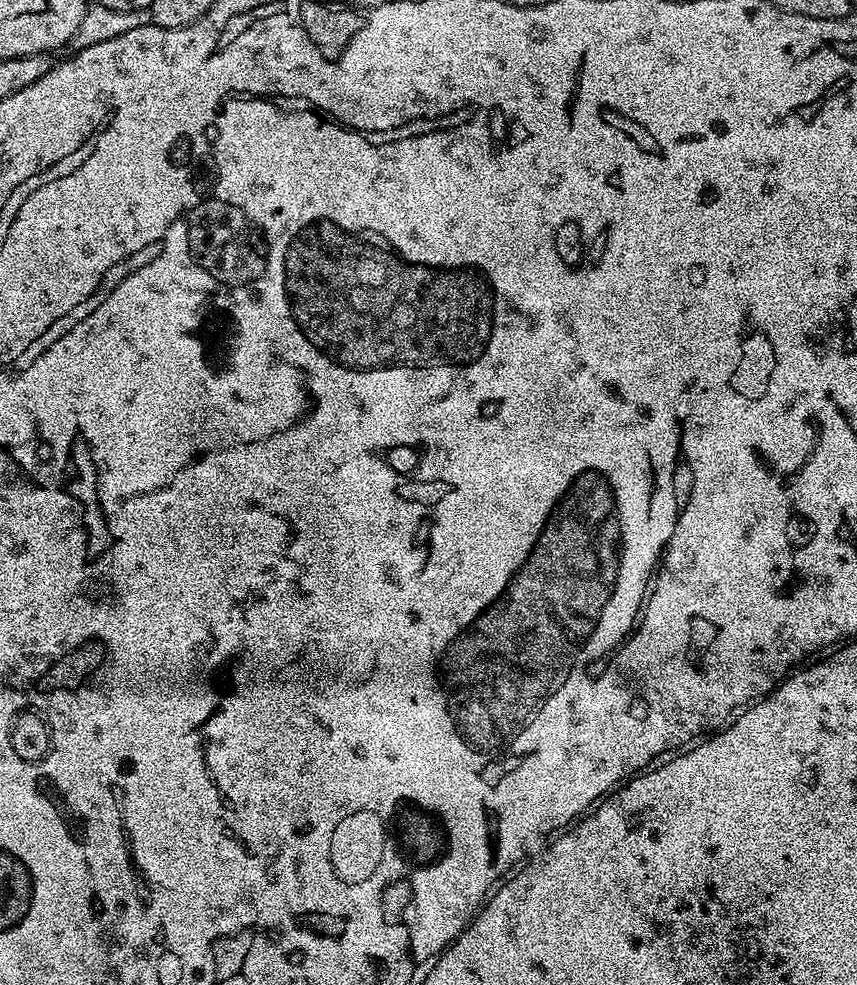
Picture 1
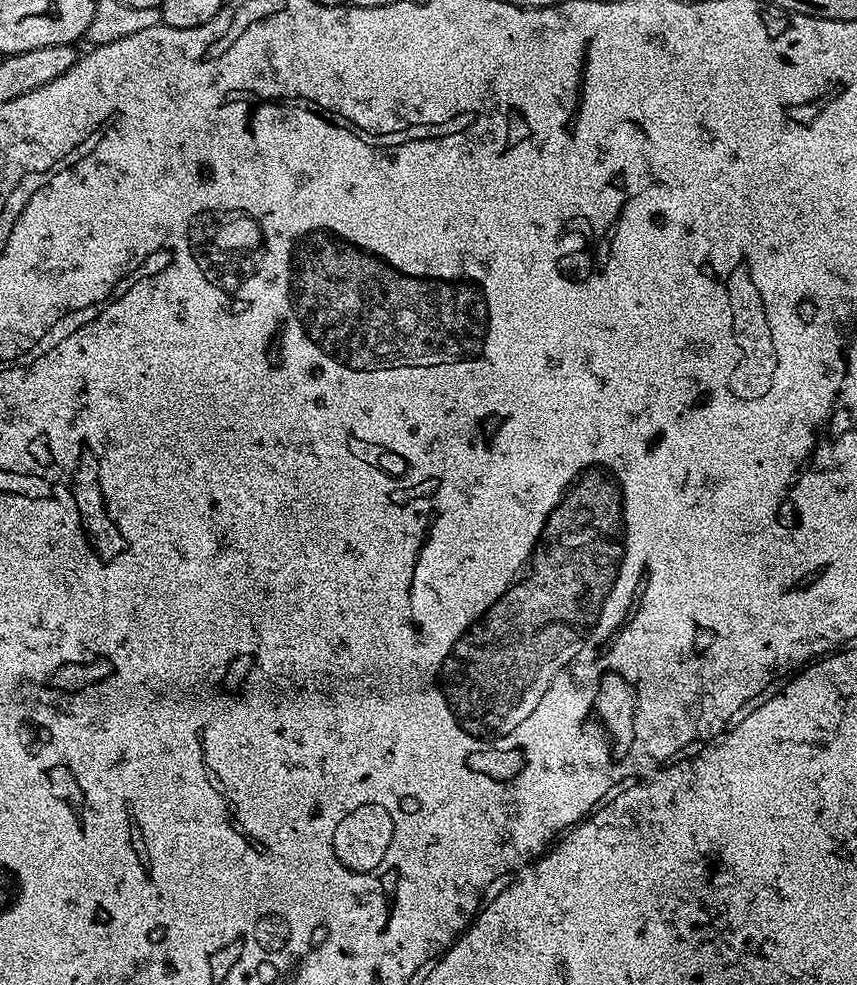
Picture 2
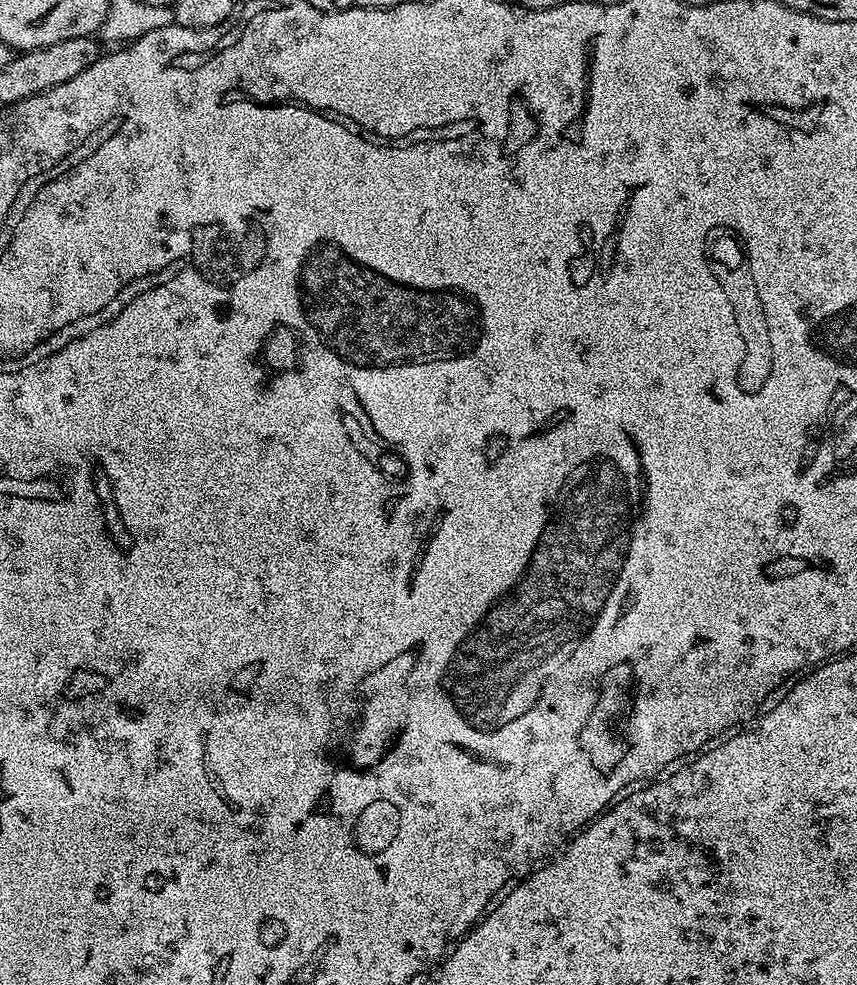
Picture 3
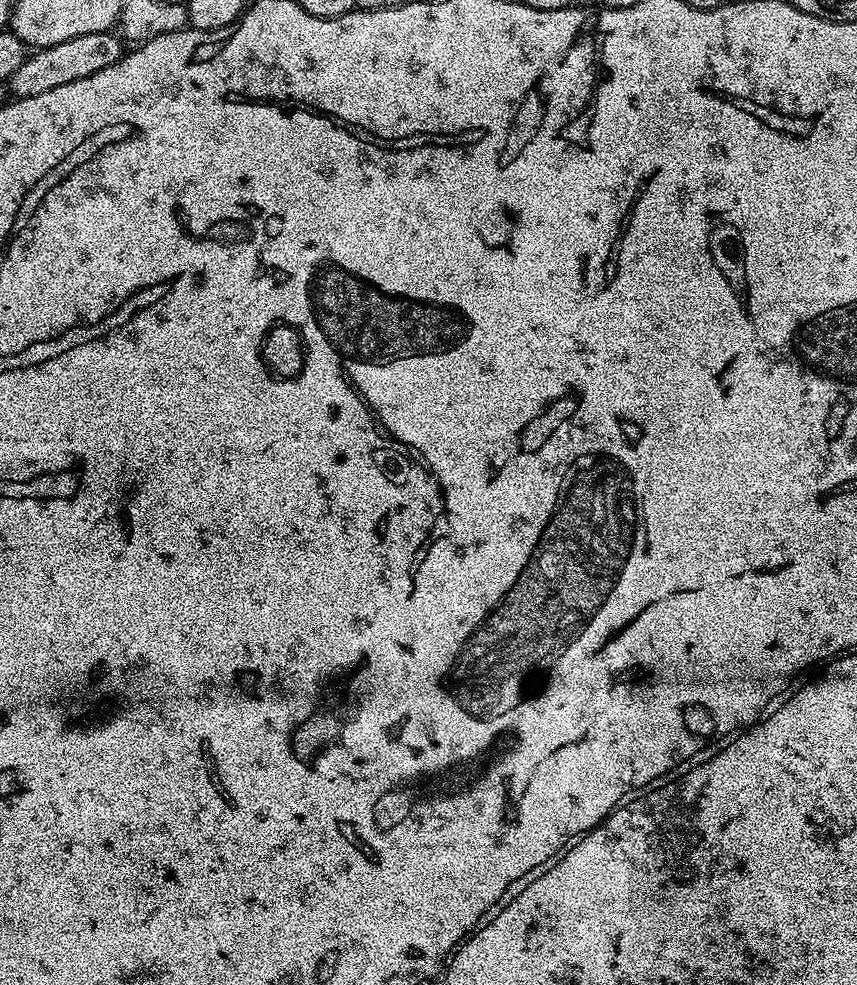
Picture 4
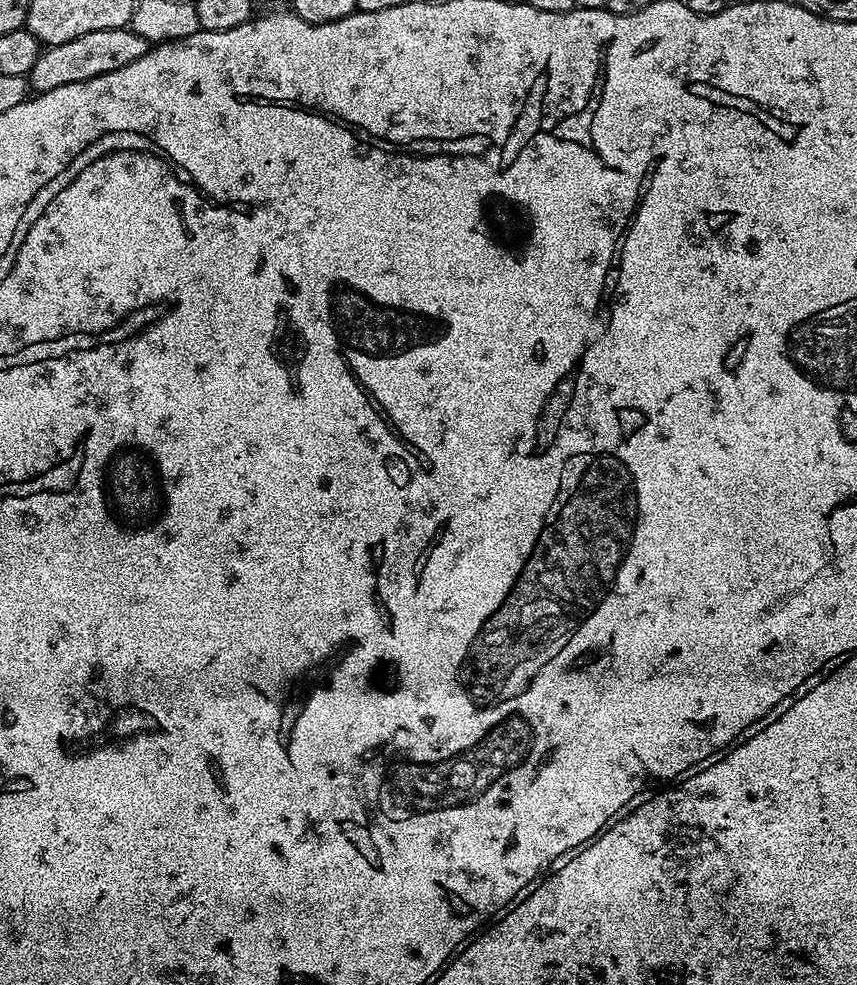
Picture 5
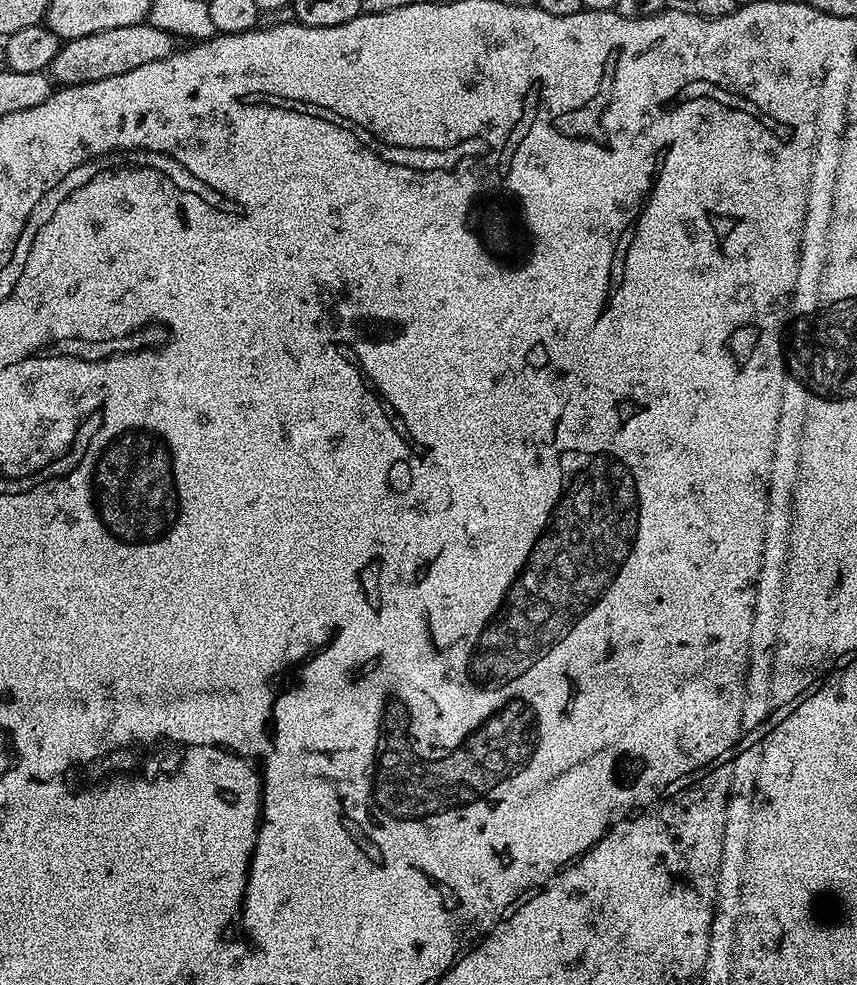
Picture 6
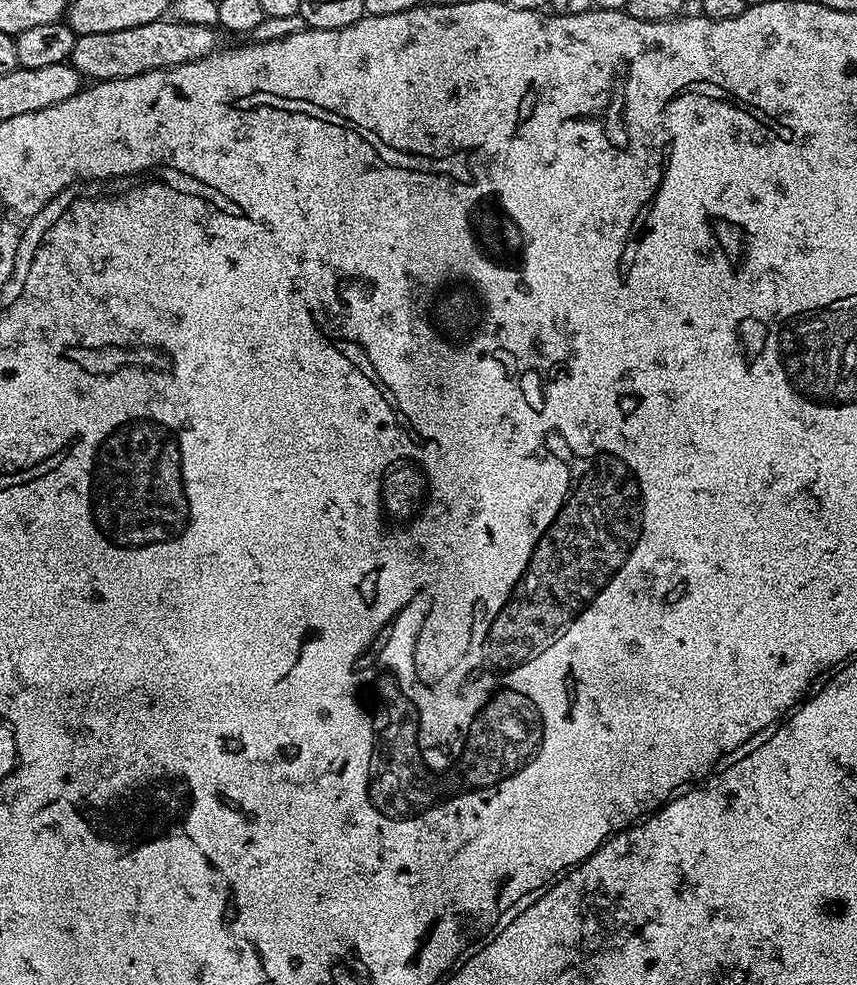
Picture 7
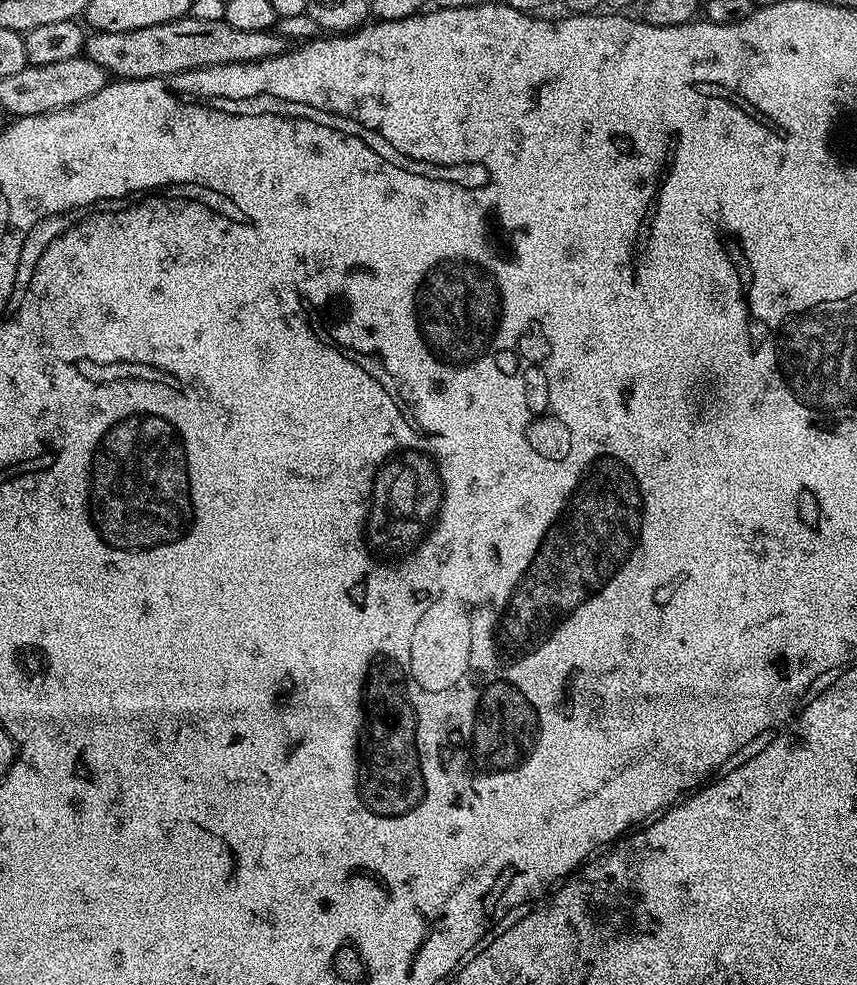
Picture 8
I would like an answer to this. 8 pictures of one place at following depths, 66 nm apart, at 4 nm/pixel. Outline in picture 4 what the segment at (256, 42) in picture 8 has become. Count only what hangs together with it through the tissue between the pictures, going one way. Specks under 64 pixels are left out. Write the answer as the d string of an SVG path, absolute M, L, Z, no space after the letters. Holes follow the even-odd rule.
M115 31L82 34L79 38L58 42L58 46L37 48L24 59L18 70L14 70L10 81L11 95L16 98L34 98L34 94L47 94L57 86L78 82L78 78L90 78L90 74L98 74L98 70L114 66L114 62L121 60L125 51L125 41Z

